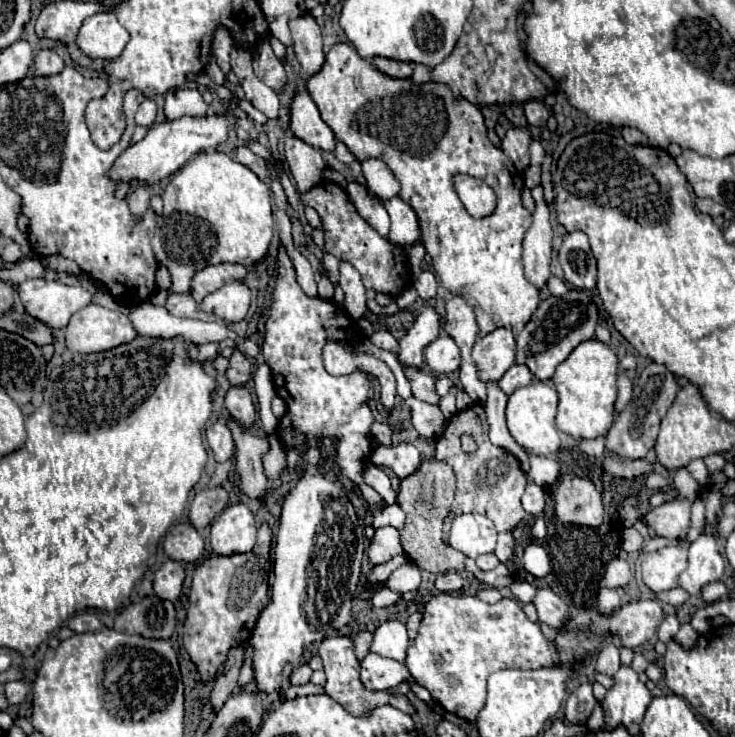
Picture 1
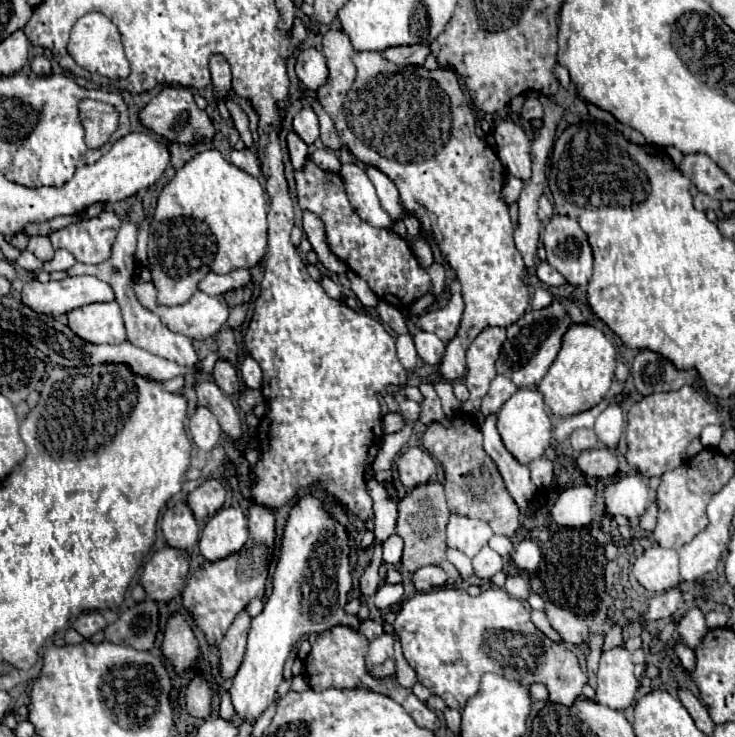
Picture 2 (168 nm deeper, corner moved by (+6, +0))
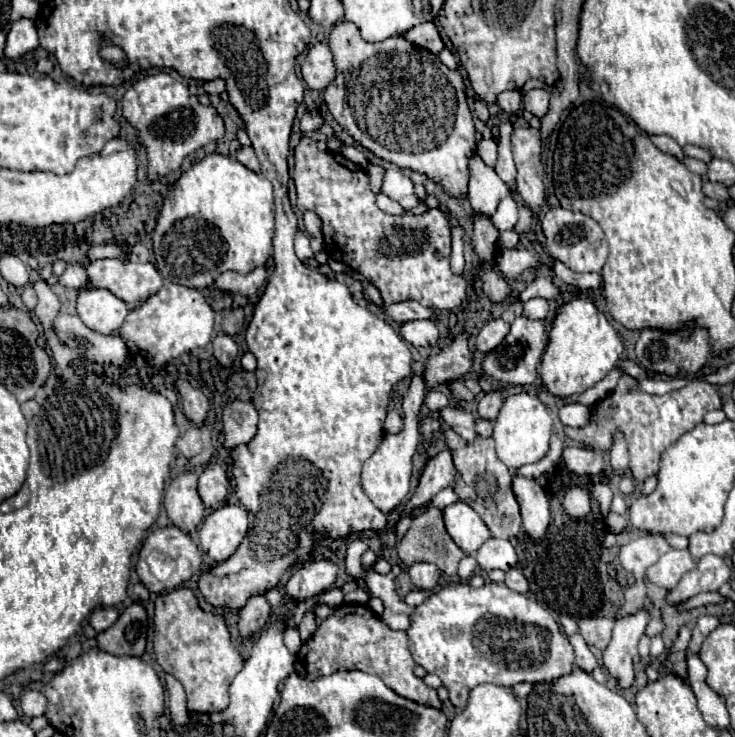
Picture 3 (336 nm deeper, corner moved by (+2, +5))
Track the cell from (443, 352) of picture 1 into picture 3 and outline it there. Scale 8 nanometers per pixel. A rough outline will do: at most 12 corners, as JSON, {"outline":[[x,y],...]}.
{"outline":[[430,320],[402,324],[400,334],[414,348],[438,344],[438,328]]}

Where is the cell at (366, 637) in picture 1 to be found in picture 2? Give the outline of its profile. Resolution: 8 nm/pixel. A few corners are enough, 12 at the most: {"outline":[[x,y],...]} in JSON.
{"outline":[[370,621],[360,623],[358,629],[366,639],[376,639],[384,633],[382,623]]}

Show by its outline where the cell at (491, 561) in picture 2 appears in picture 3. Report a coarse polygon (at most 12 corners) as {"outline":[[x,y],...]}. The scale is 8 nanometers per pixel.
{"outline":[[490,538],[476,552],[486,572],[508,572],[516,564],[514,546]]}

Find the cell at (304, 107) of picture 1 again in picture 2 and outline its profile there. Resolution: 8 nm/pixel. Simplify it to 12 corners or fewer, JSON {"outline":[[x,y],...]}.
{"outline":[[308,107],[294,117],[294,131],[306,143],[318,139],[318,117]]}

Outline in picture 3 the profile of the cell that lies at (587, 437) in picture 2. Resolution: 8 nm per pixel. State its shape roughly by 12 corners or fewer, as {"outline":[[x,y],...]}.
{"outline":[[566,404],[558,416],[564,426],[584,428],[590,408]]}

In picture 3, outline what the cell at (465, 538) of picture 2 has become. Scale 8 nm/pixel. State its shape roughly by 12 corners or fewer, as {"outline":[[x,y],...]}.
{"outline":[[464,502],[444,508],[444,524],[466,554],[492,536]]}

